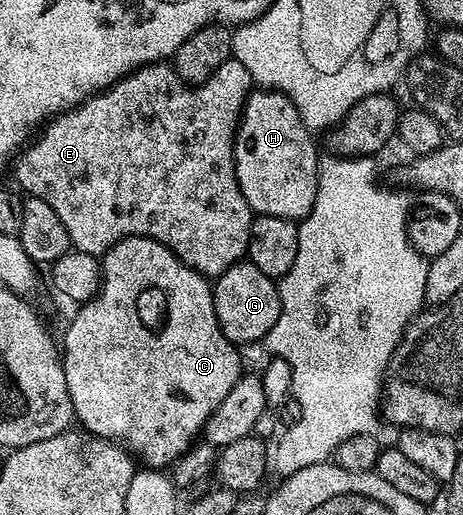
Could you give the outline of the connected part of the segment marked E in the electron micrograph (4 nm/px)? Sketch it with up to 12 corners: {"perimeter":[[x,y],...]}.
{"perimeter":[[154,62],[16,159],[72,249],[154,238],[215,280],[254,220],[254,89]]}

